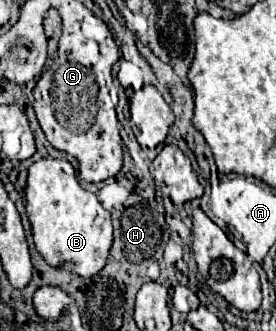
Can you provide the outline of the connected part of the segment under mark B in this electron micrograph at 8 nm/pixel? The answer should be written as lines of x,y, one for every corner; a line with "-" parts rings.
42,158
30,166
28,184
26,184
26,212
32,226
32,238
34,238
36,250
42,254
42,258
50,266
62,266
82,278
90,278
104,268
110,246
112,246
112,216
108,210
102,208
94,192
84,190
78,184
76,170
66,158
62,160

